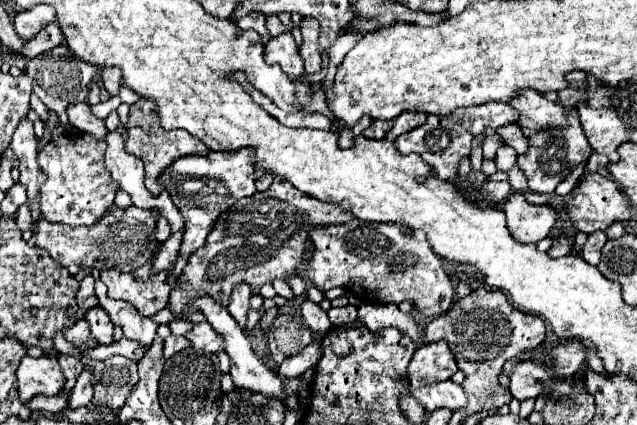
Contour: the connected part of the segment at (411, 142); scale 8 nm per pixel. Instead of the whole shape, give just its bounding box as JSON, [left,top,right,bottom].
[396,103,518,181]

